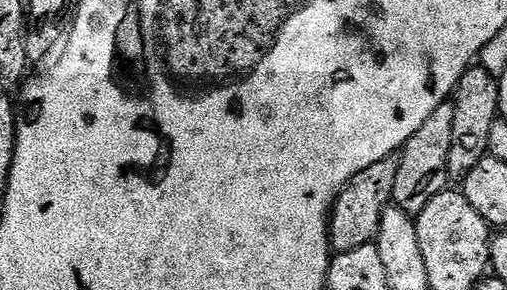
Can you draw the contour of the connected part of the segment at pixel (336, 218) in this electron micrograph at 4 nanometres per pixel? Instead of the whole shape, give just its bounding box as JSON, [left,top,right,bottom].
[330,154,400,254]

